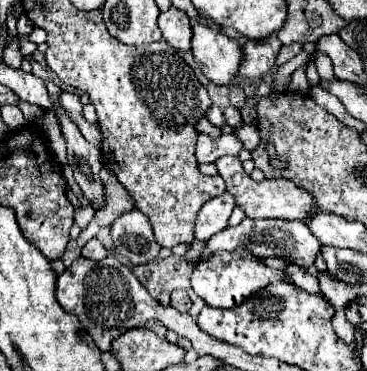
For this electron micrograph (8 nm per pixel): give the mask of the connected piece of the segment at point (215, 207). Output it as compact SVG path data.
M224 192L222 196L216 196L208 200L200 212L196 214L196 224L194 224L194 238L196 240L208 240L216 232L224 230L228 224L228 218L234 210L234 198Z

